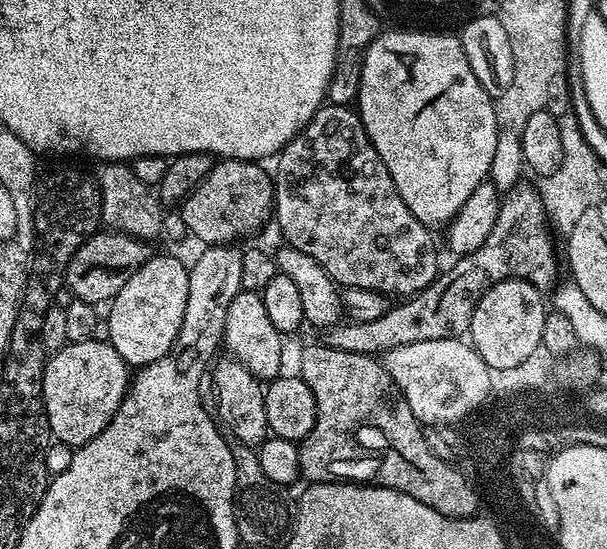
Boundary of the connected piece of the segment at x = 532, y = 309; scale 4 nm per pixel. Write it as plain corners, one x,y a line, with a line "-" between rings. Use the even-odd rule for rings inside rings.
521,278
502,280
491,286
478,300
468,325
470,343
478,356
482,356
490,368
514,368
526,360
542,340
544,302
546,306
545,295

